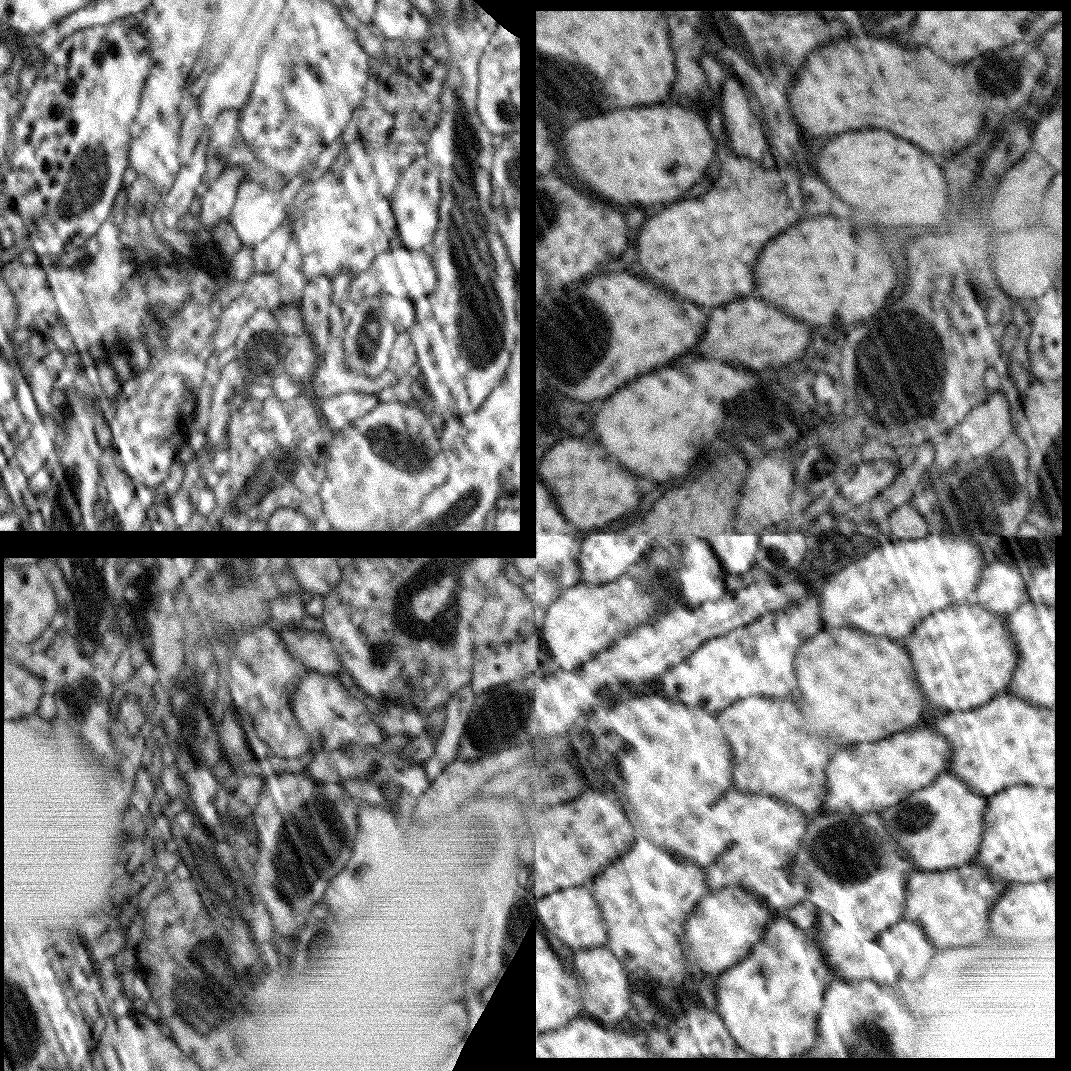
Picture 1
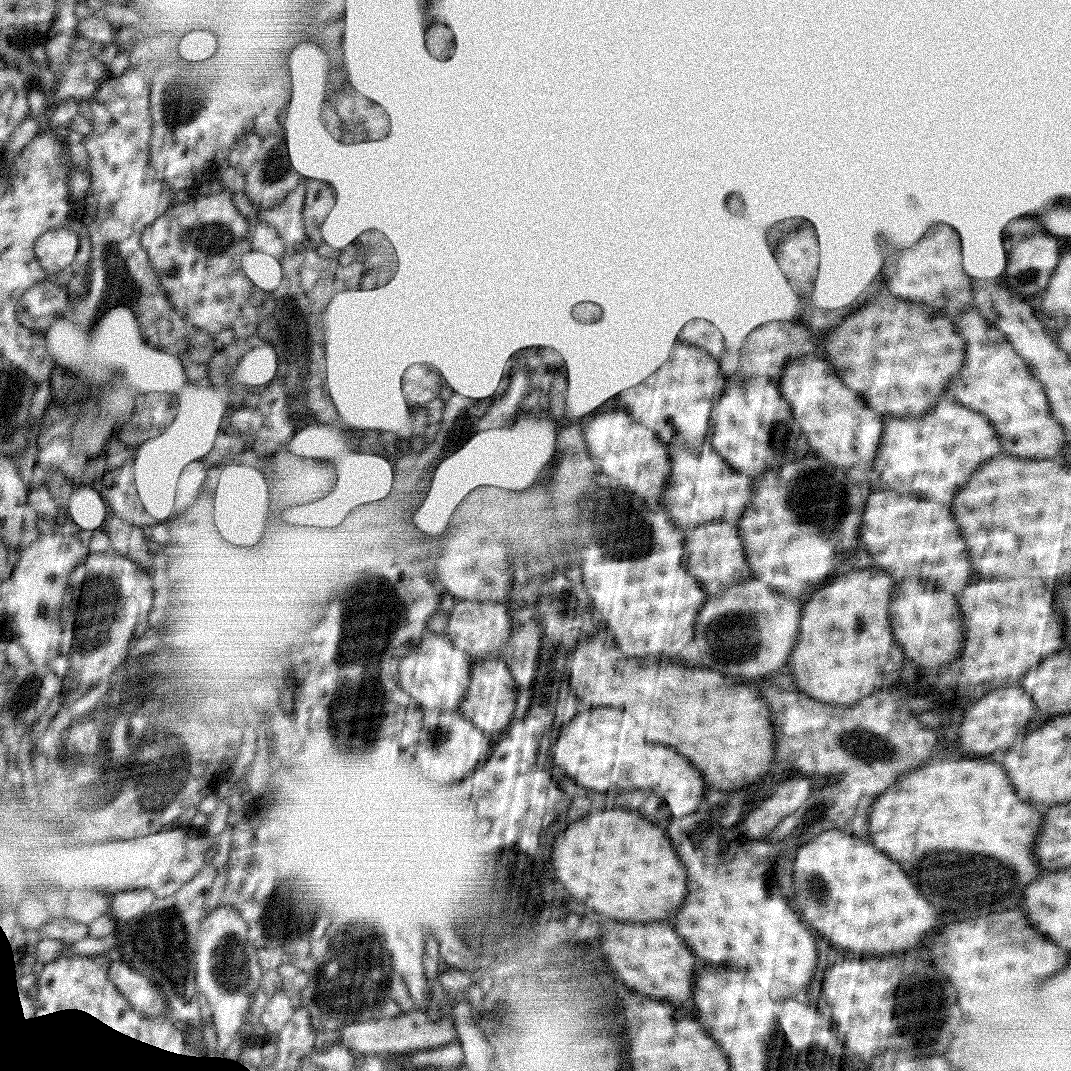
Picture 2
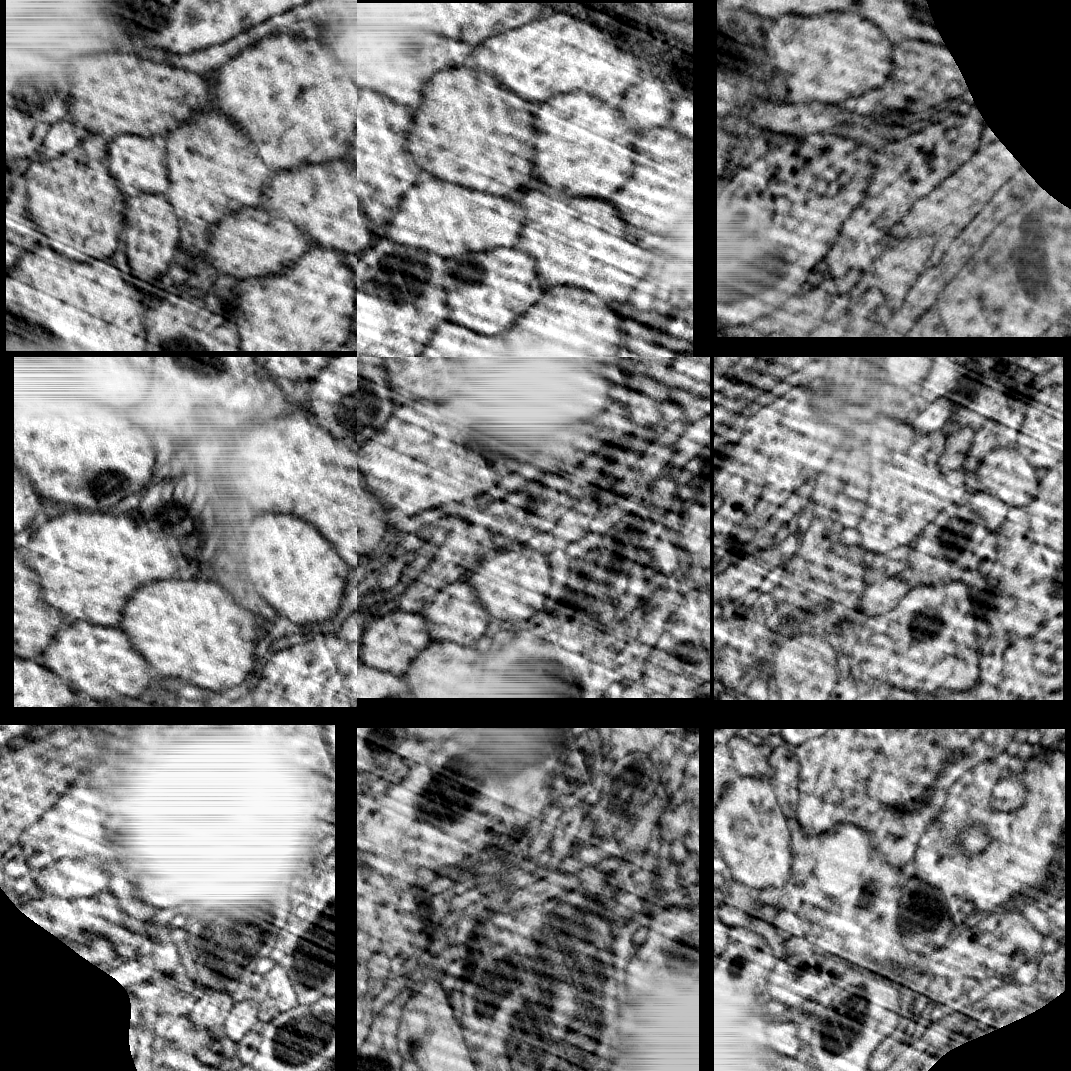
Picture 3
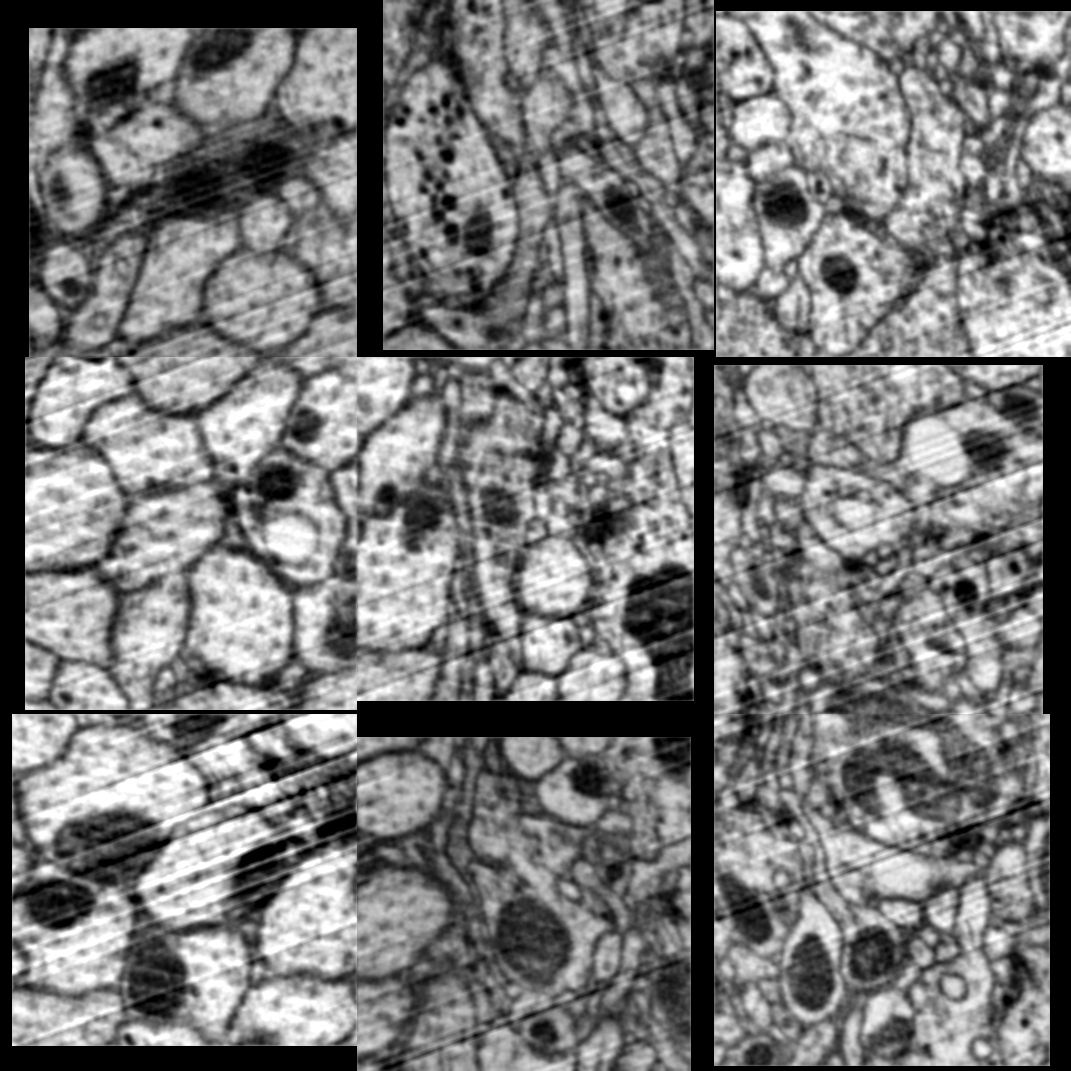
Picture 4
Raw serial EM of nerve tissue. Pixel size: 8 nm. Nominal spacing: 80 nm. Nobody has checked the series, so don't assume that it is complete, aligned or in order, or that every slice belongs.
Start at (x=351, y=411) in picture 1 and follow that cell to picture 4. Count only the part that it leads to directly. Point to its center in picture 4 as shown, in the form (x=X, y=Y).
(x=793, y=310)

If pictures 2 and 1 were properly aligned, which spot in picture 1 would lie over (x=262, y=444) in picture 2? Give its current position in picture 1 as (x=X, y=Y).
(x=252, y=617)

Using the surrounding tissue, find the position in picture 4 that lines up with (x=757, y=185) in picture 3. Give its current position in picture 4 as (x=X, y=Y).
(x=406, y=164)

